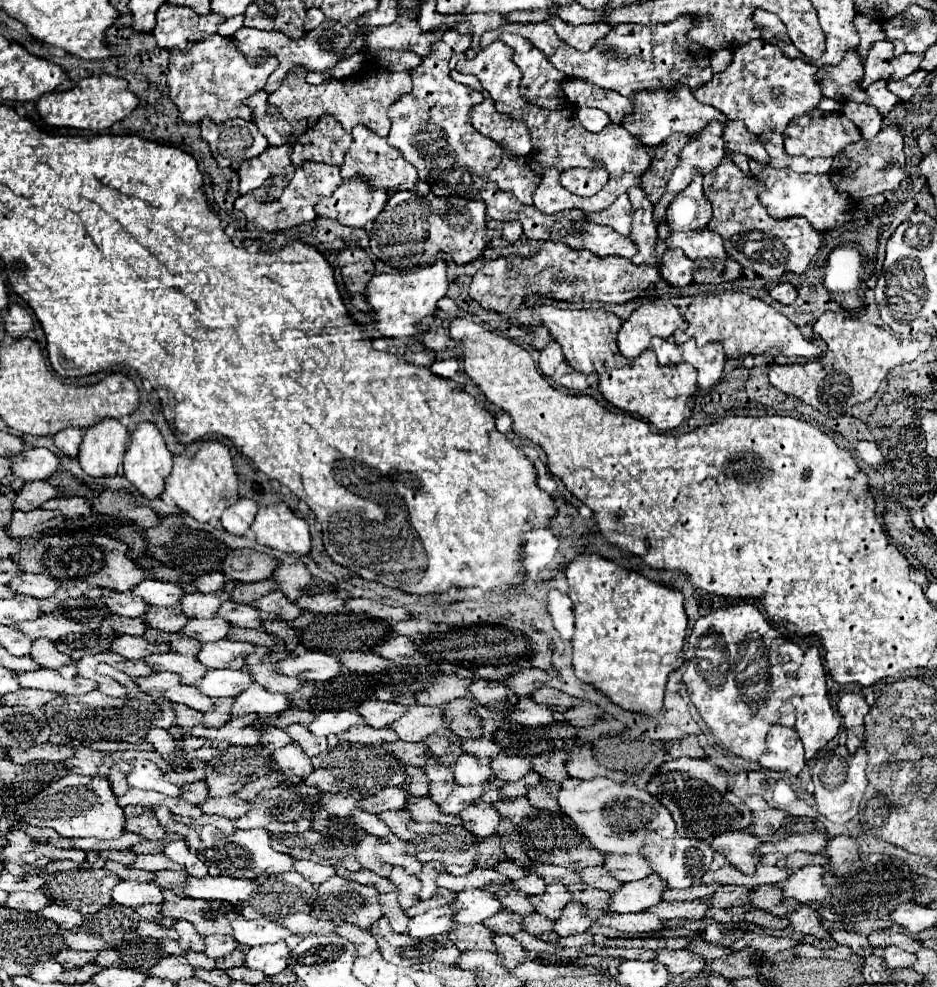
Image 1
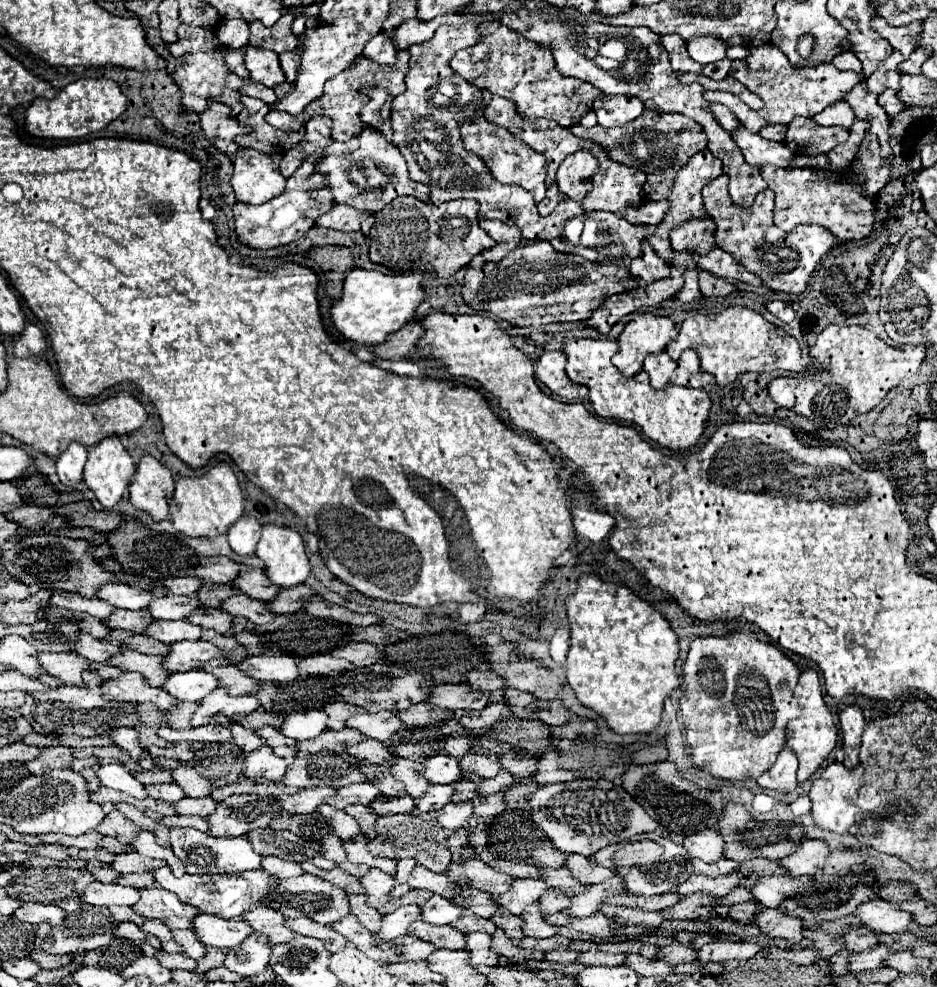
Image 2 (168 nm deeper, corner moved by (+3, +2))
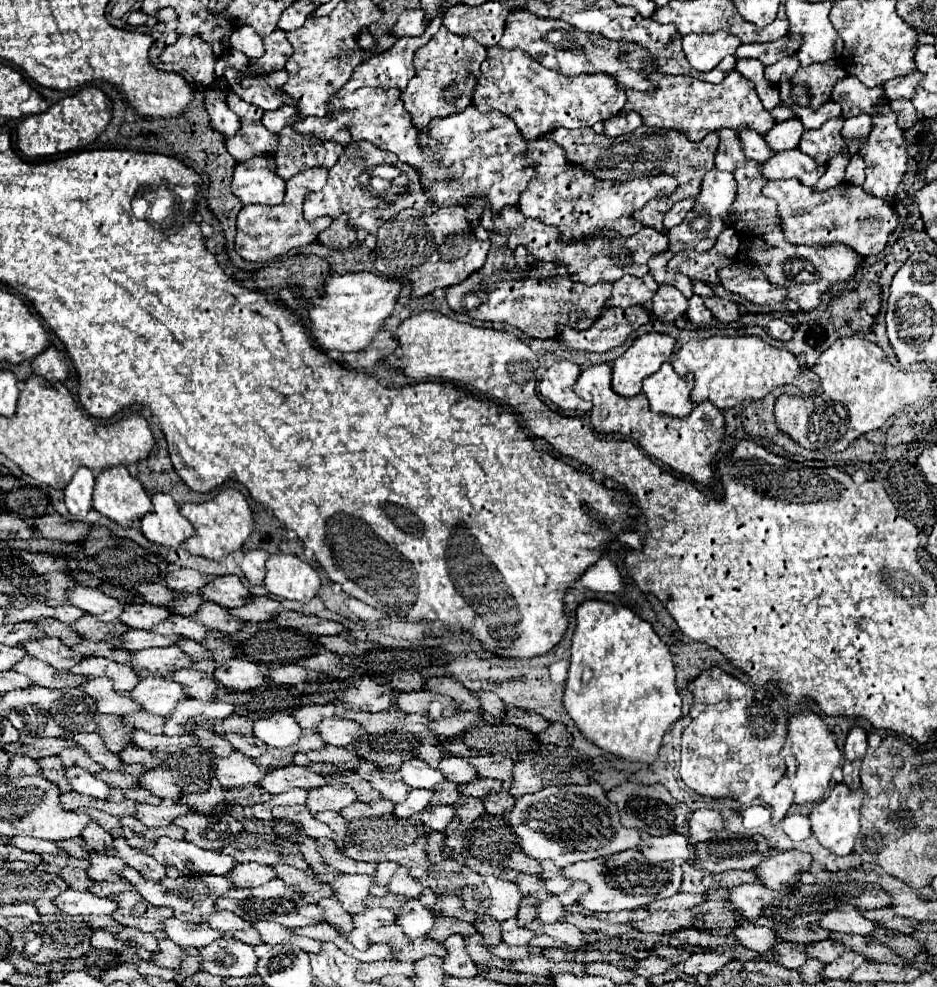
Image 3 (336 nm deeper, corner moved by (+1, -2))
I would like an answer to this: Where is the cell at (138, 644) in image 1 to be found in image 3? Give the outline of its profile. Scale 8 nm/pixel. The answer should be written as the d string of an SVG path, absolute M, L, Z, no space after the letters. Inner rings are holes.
M41 638L41 640L31 640L21 644L27 654L35 658L43 658L49 664L55 664L57 670L69 670L71 666L77 666L85 656L77 654L73 648L69 648L63 640L59 638Z

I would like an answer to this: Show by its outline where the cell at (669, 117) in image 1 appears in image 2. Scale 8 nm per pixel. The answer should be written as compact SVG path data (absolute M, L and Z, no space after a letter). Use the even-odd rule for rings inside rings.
M711 104L711 110L713 110L717 122L719 122L727 132L733 132L737 126L741 126L741 122L737 120L737 116L735 116L729 108L725 108L723 104Z

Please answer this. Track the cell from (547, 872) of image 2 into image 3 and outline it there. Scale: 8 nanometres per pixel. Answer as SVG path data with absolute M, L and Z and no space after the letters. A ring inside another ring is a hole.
M519 874L515 884L519 884L521 892L527 896L537 896L539 900L547 900L551 894L547 892L543 880L539 876L531 876L531 874Z

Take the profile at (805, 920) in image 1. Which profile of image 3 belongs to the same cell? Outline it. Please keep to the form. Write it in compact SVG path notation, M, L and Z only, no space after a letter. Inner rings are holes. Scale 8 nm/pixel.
M741 920L737 924L737 928L733 930L733 936L739 940L739 944L743 944L745 948L751 948L751 950L757 950L761 954L773 950L781 938L771 930L771 928L763 928L763 926L757 926L749 920Z

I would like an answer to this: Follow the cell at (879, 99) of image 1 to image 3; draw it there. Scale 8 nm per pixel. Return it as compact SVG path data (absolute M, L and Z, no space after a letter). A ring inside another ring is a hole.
M893 100L893 102L889 102L889 106L897 114L897 126L901 130L911 128L911 124L919 120L917 114L915 114L915 108L911 104L911 100Z

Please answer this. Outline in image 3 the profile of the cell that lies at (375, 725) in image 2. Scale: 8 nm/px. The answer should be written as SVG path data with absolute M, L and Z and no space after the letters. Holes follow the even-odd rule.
M327 718L317 726L317 732L323 736L323 740L331 746L351 746L359 740L359 736L365 734L363 726L355 720L343 720L343 718Z

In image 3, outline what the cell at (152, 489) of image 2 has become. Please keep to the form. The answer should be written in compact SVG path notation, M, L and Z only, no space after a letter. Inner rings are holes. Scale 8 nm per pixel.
M157 492L151 496L151 502L153 510L141 518L141 532L145 538L165 546L181 546L185 538L193 534L191 522L179 512L179 506L169 494Z

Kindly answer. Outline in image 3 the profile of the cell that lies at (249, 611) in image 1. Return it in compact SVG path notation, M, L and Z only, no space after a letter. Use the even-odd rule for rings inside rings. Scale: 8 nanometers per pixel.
M173 614L169 620L161 622L155 632L161 632L161 634L181 634L185 638L191 638L191 640L197 640L197 642L203 642L205 640L205 634L207 634L207 628L203 624L199 624L197 620L189 618L189 616L179 616L179 614Z

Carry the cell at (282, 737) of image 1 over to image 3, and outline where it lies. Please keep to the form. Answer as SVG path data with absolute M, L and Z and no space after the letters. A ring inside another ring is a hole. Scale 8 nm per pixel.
M199 728L199 730L193 732L193 734L197 734L197 736L201 738L201 742L203 742L209 750L213 750L217 756L229 756L231 752L235 752L235 748L233 748L221 734L217 734L217 732L213 732L213 730Z

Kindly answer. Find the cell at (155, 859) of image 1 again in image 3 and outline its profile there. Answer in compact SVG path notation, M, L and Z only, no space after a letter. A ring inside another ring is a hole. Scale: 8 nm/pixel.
M93 854L89 858L91 866L87 868L87 874L89 878L101 882L101 880L111 880L111 882L117 882L117 880L123 880L121 878L121 872L123 868L127 866L125 860L121 860L119 856L107 856L107 854Z

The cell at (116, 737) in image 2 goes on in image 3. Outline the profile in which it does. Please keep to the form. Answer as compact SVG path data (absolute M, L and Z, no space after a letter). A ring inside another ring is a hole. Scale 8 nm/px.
M83 732L83 734L75 734L71 736L95 762L103 764L105 770L121 770L123 762L119 758L119 754L113 754L107 746L105 740L99 732Z

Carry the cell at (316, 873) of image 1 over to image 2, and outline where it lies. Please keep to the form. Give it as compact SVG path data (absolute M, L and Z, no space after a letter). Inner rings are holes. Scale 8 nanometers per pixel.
M273 856L263 858L261 870L265 870L267 874L277 876L279 880L281 880L281 878L293 878L293 876L305 874L297 862L285 862L285 860L279 860L279 858L273 858Z

